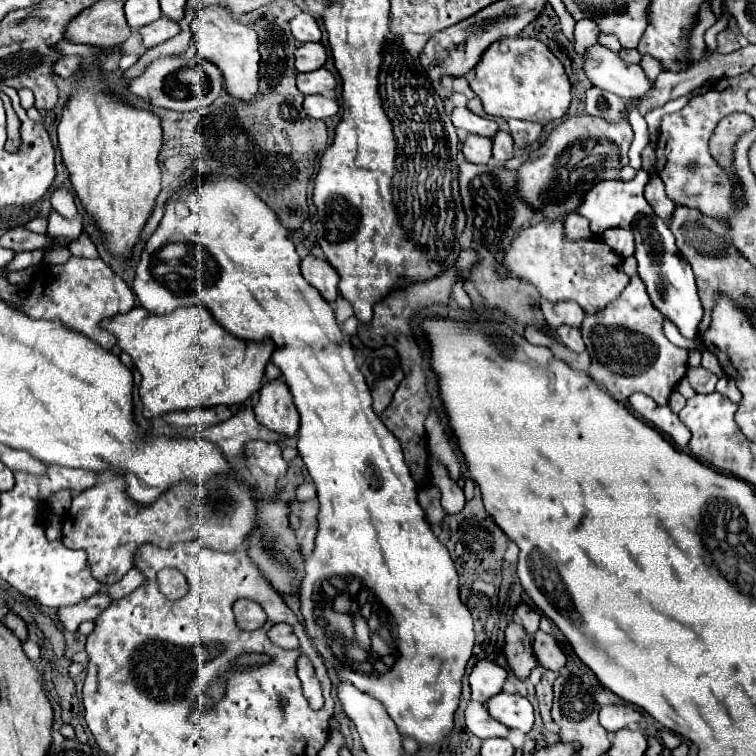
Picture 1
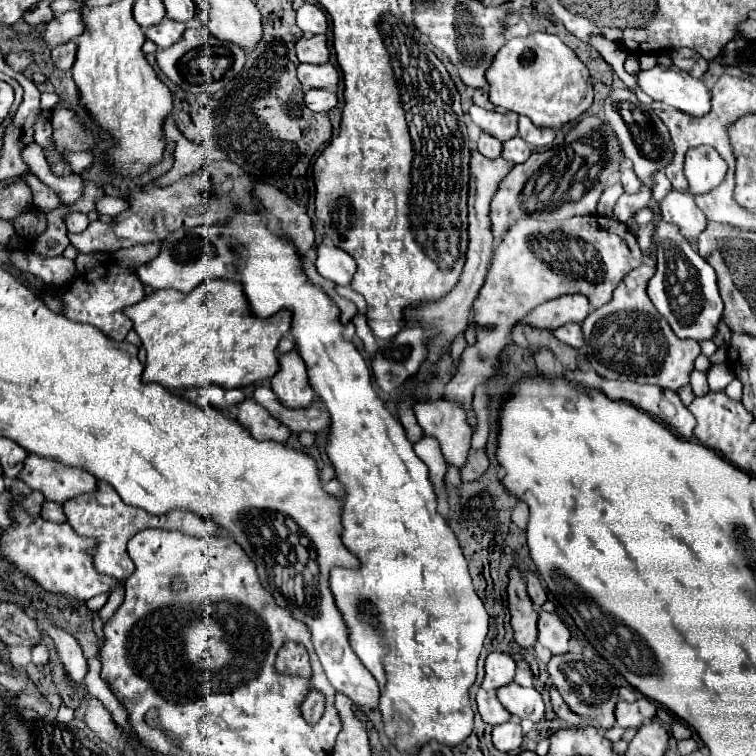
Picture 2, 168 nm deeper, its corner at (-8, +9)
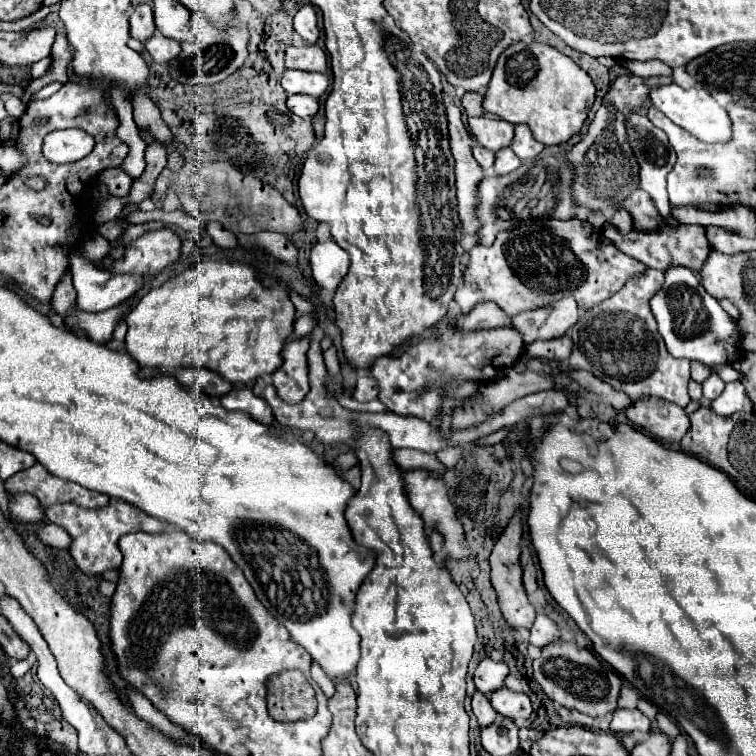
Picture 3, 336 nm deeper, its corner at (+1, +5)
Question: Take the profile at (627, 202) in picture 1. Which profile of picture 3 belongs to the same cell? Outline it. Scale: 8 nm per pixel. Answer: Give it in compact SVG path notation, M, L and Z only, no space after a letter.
M669 266L661 290L649 300L649 308L659 324L659 332L673 358L699 360L707 366L731 364L737 354L737 326L719 306L719 302L705 292L697 274L685 266Z

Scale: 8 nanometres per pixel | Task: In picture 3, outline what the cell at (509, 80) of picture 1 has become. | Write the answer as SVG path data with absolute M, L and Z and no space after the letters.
M519 40L499 56L483 100L483 110L513 124L527 124L533 138L551 146L567 142L575 132L579 132L593 102L595 86L589 74L569 56L549 44Z

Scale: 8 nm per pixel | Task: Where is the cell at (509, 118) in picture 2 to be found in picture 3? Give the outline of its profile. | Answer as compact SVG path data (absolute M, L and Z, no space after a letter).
M487 116L469 118L467 126L469 132L475 136L475 140L491 152L509 146L513 140L513 124L499 118L487 118Z

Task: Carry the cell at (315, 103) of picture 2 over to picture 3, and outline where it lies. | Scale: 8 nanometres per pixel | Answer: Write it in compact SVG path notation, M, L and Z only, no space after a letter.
M295 94L295 96L289 96L287 98L287 106L293 114L301 116L301 118L309 118L309 116L315 116L317 110L319 110L319 104L317 104L317 98L309 98L305 94Z

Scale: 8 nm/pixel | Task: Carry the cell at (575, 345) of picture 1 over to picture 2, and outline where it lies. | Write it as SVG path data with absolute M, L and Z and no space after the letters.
M566 324L566 326L560 326L552 332L560 342L572 346L572 348L582 348L584 346L584 338L582 338L582 330L580 330L580 324Z

